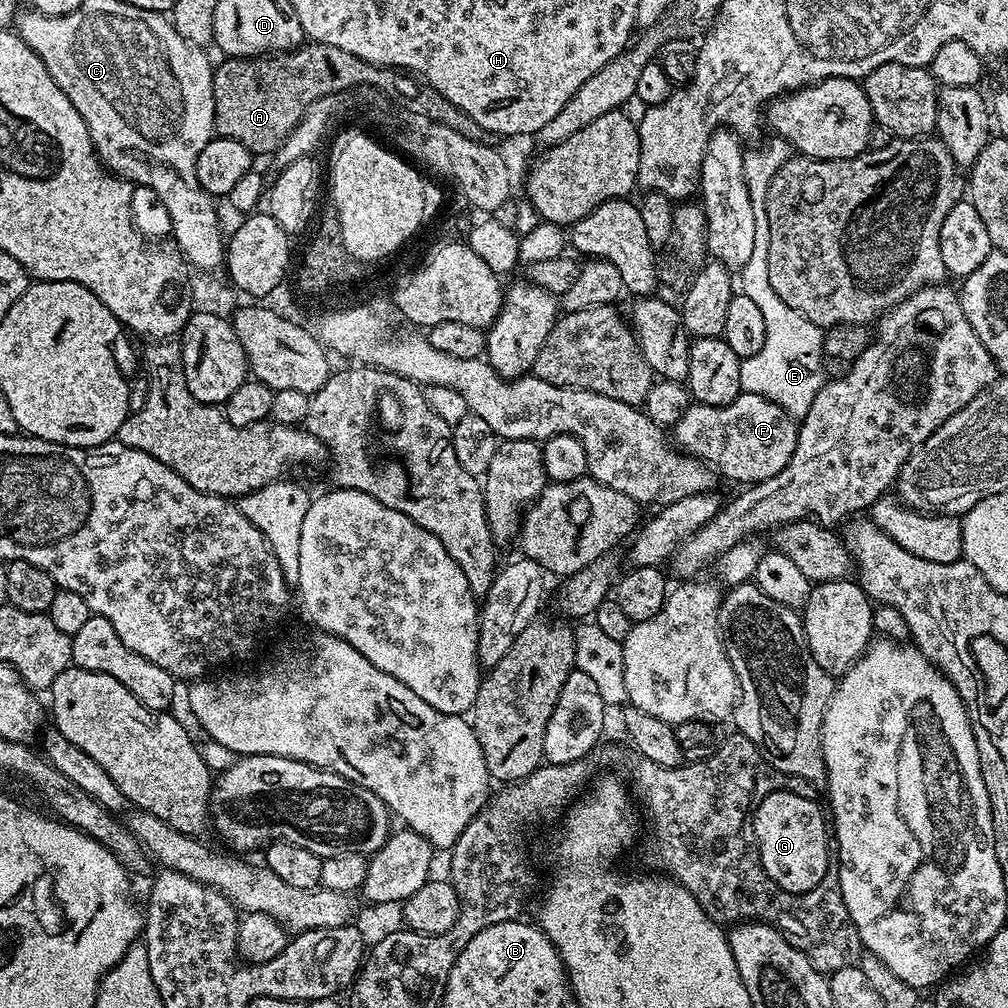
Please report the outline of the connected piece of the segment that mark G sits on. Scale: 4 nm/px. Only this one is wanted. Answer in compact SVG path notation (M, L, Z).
M777 790L772 792L766 798L762 798L762 802L757 806L756 811L752 813L751 825L752 825L752 834L754 837L754 843L758 854L760 855L760 865L762 870L775 882L779 888L786 890L787 892L809 892L814 890L820 884L825 883L830 876L830 868L828 872L828 852L830 856L830 824L826 819L825 809L822 807L820 809L820 804L816 800L811 800L808 796L799 796L796 792L784 792L785 790Z

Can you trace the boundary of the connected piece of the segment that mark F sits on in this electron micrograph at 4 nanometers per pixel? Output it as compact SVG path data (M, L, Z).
M741 391L730 406L715 408L689 403L686 414L682 414L674 425L674 444L681 452L707 464L723 479L725 476L728 480L737 480L740 486L751 486L761 484L766 478L774 478L774 474L790 462L797 431L797 421L782 410L782 406L758 394Z

